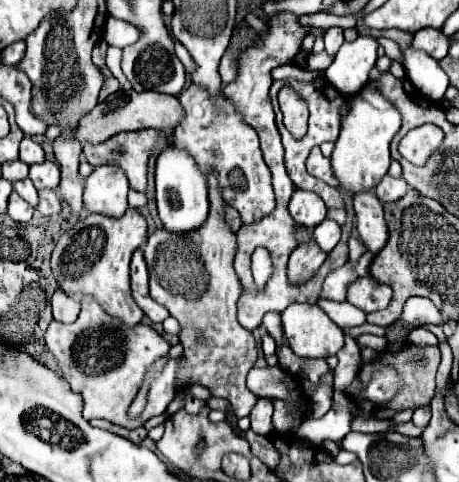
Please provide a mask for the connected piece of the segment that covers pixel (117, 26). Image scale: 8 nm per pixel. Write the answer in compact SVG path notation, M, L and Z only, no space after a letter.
M109 17L107 23L105 23L103 39L109 45L115 45L115 47L123 49L127 45L133 45L139 37L141 37L141 31L133 23L129 23L129 21L121 21L121 19Z

